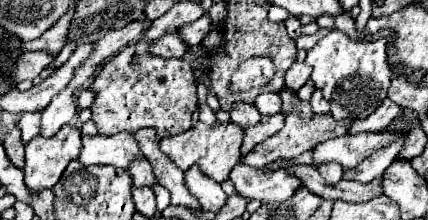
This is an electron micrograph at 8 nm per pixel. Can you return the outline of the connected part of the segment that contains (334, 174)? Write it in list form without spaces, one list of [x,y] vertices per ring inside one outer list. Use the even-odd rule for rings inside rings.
[[[338,163],[336,167],[318,167],[318,171],[328,183],[338,183],[342,179],[342,167]]]

